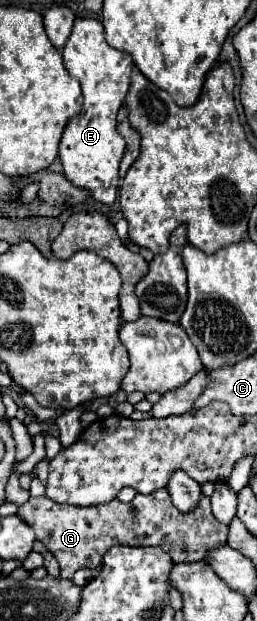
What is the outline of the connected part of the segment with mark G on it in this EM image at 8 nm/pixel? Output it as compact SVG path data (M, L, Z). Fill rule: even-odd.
M167 489L153 491L149 495L137 493L131 503L121 503L119 499L113 499L111 503L97 505L97 507L59 505L43 495L43 497L31 497L25 505L19 507L17 513L35 529L37 539L47 547L47 551L51 551L55 555L55 559L59 561L63 579L73 579L75 571L83 569L83 567L97 569L101 565L101 559L105 557L105 551L109 551L109 547L115 547L115 545L129 545L129 547L151 545L151 547L163 549L167 555L173 557L173 561L201 561L209 555L209 551L225 545L227 535L229 535L229 527L213 517L207 495L201 495L201 499L199 499L197 507L193 507L193 511L181 513L181 511L177 511L177 507L173 507Z

